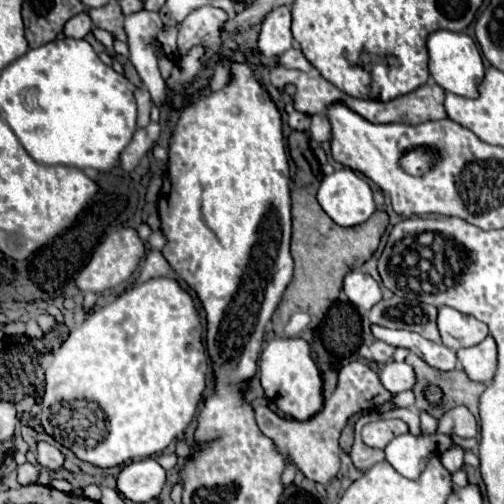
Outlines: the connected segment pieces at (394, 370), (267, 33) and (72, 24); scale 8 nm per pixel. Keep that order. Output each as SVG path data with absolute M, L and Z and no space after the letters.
M392 362L392 364L386 364L380 372L380 378L382 378L382 384L384 388L388 388L392 394L398 394L398 392L404 392L404 390L410 390L414 388L416 384L416 372L410 364L406 362Z
M276 8L262 22L256 48L260 54L274 58L288 48L292 48L292 30L290 30L290 8Z
M76 14L74 18L70 18L68 22L66 22L66 26L64 26L64 34L68 36L68 38L84 38L88 32L90 32L90 28L92 28L92 20L90 20L90 16L88 14Z

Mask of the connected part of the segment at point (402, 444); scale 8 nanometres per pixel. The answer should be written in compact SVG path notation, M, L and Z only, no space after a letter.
M402 434L396 436L386 446L386 460L406 478L416 478L424 470L424 464L428 462L428 456L432 452L442 454L452 446L452 440L444 434L432 434L432 436L412 436Z

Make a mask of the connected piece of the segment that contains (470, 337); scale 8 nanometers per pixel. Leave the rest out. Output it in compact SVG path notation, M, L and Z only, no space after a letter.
M448 306L438 308L438 330L442 344L452 350L476 346L488 336L488 326L484 322Z

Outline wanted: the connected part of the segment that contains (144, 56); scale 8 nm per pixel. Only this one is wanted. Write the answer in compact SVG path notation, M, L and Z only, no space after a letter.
M150 10L132 12L124 20L124 30L128 34L128 48L130 48L130 62L138 70L142 82L146 84L152 100L158 106L166 102L166 88L158 70L158 58L154 52L156 34L160 28L162 28L160 14Z

